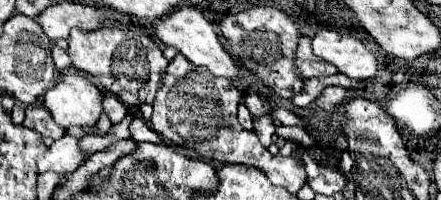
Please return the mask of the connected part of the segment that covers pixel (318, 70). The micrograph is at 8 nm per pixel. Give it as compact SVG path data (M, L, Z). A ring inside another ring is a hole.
M309 36L299 38L299 50L297 50L297 70L303 78L313 78L313 76L331 76L337 72L337 68L329 62L323 62L313 54Z

